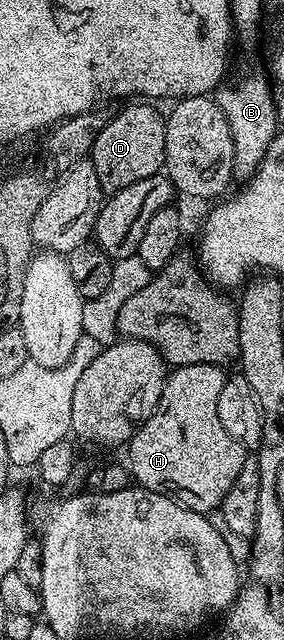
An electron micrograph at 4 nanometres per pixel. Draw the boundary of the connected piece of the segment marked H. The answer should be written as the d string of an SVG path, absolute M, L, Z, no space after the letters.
M214 365L177 367L165 378L160 404L152 416L136 429L126 447L126 463L139 486L159 495L168 495L183 507L195 511L207 513L219 508L222 497L230 493L230 485L234 485L234 477L238 477L246 458L246 448L234 441L234 437L226 433L222 421L218 421L218 396L222 393L225 378L225 368Z

